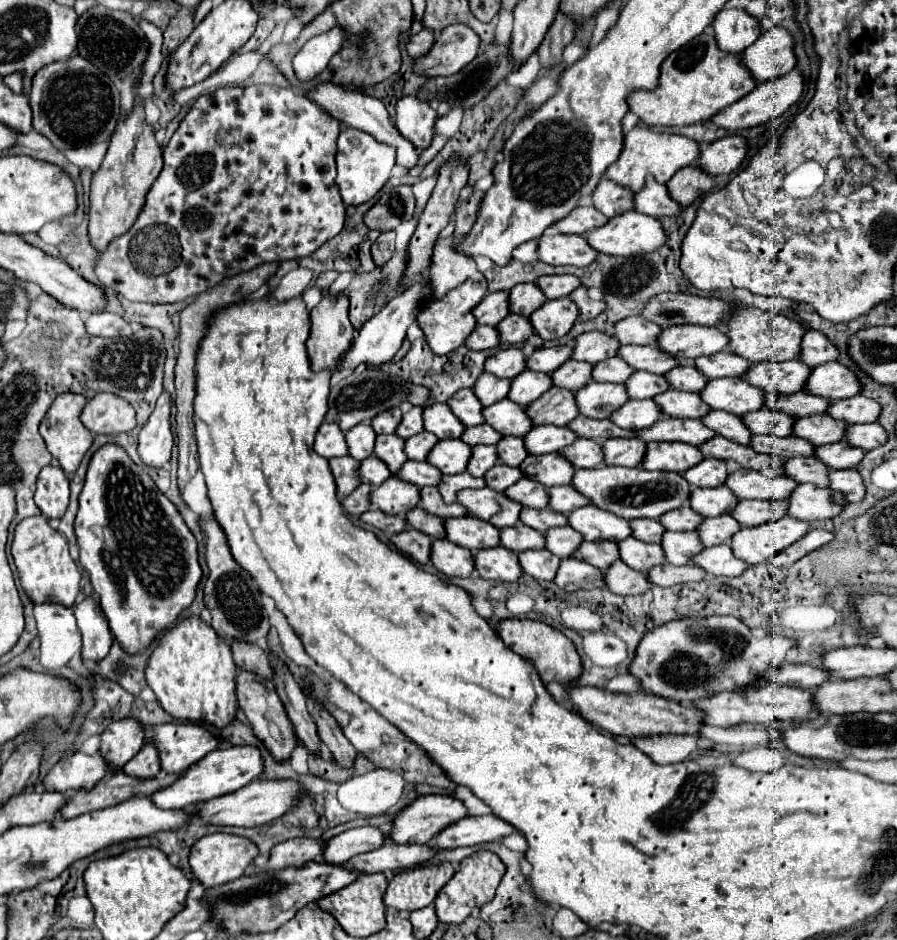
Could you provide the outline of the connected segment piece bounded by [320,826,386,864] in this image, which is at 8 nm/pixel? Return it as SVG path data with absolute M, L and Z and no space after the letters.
M372 826L346 830L328 840L328 848L324 848L324 858L320 858L320 862L344 864L346 860L350 860L356 854L364 854L374 848L380 848L384 844L384 840L386 840L386 836L378 828L372 828Z

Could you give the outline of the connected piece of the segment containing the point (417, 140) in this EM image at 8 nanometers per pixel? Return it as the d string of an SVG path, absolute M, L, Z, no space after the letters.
M404 96L396 102L396 130L414 144L416 150L426 150L432 140L432 126L436 112L428 102L420 102L416 96Z

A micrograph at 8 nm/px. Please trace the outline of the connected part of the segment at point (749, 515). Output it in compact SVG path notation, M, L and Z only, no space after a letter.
M740 500L738 506L730 512L742 526L760 526L778 518L784 518L788 512L788 502L776 500Z

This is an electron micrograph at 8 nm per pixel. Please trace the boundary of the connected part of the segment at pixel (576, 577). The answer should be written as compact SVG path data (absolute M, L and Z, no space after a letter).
M576 558L562 560L554 582L560 588L564 588L566 592L574 592L580 588L584 588L584 590L606 588L604 572L592 564L588 564L584 560L576 560Z

